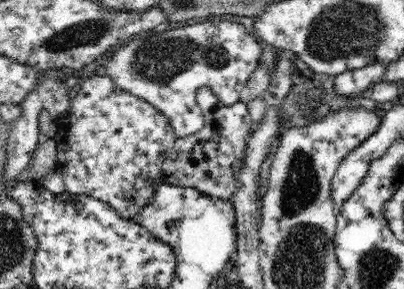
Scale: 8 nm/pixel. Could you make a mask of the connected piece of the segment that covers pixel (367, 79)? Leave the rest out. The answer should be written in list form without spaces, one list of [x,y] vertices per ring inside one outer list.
[[[374,58],[368,65],[338,74],[334,80],[335,93],[352,101],[358,93],[361,94],[369,89],[373,82],[381,80],[386,71],[386,65],[379,58]]]

